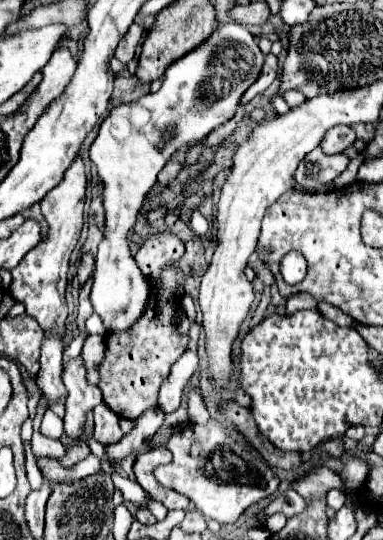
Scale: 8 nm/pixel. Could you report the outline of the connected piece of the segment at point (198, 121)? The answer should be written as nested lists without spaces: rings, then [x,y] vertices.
[[[234,21],[226,23],[224,27],[218,27],[210,35],[210,41],[206,41],[202,49],[194,49],[194,53],[188,53],[186,57],[170,65],[170,69],[166,69],[166,75],[158,93],[144,95],[138,101],[128,105],[118,105],[102,121],[98,135],[88,151],[104,183],[104,209],[106,209],[106,233],[96,255],[96,271],[94,271],[90,301],[94,307],[94,313],[100,315],[108,333],[128,331],[134,325],[134,321],[142,317],[150,299],[150,285],[146,277],[140,273],[128,247],[128,233],[136,223],[136,217],[146,193],[154,187],[158,173],[174,155],[174,151],[178,151],[184,145],[202,141],[212,129],[216,129],[218,125],[222,125],[234,115],[234,111],[238,109],[240,97],[258,79],[262,63],[264,63],[264,55],[258,47],[256,37],[240,23],[234,23]]]

